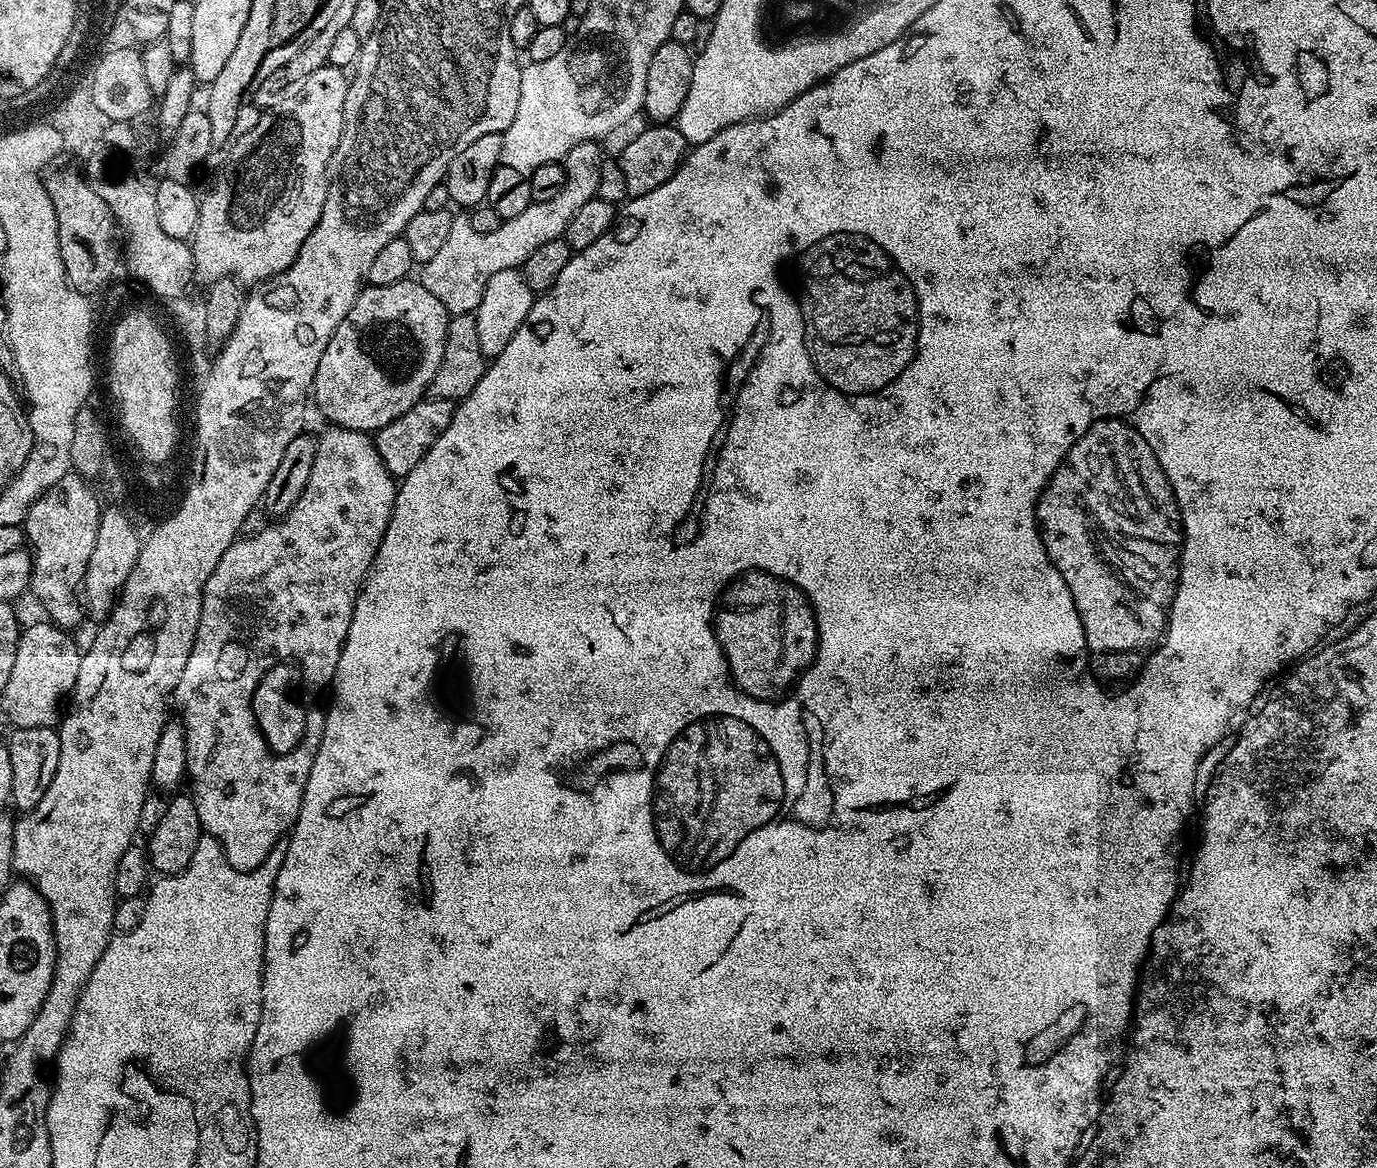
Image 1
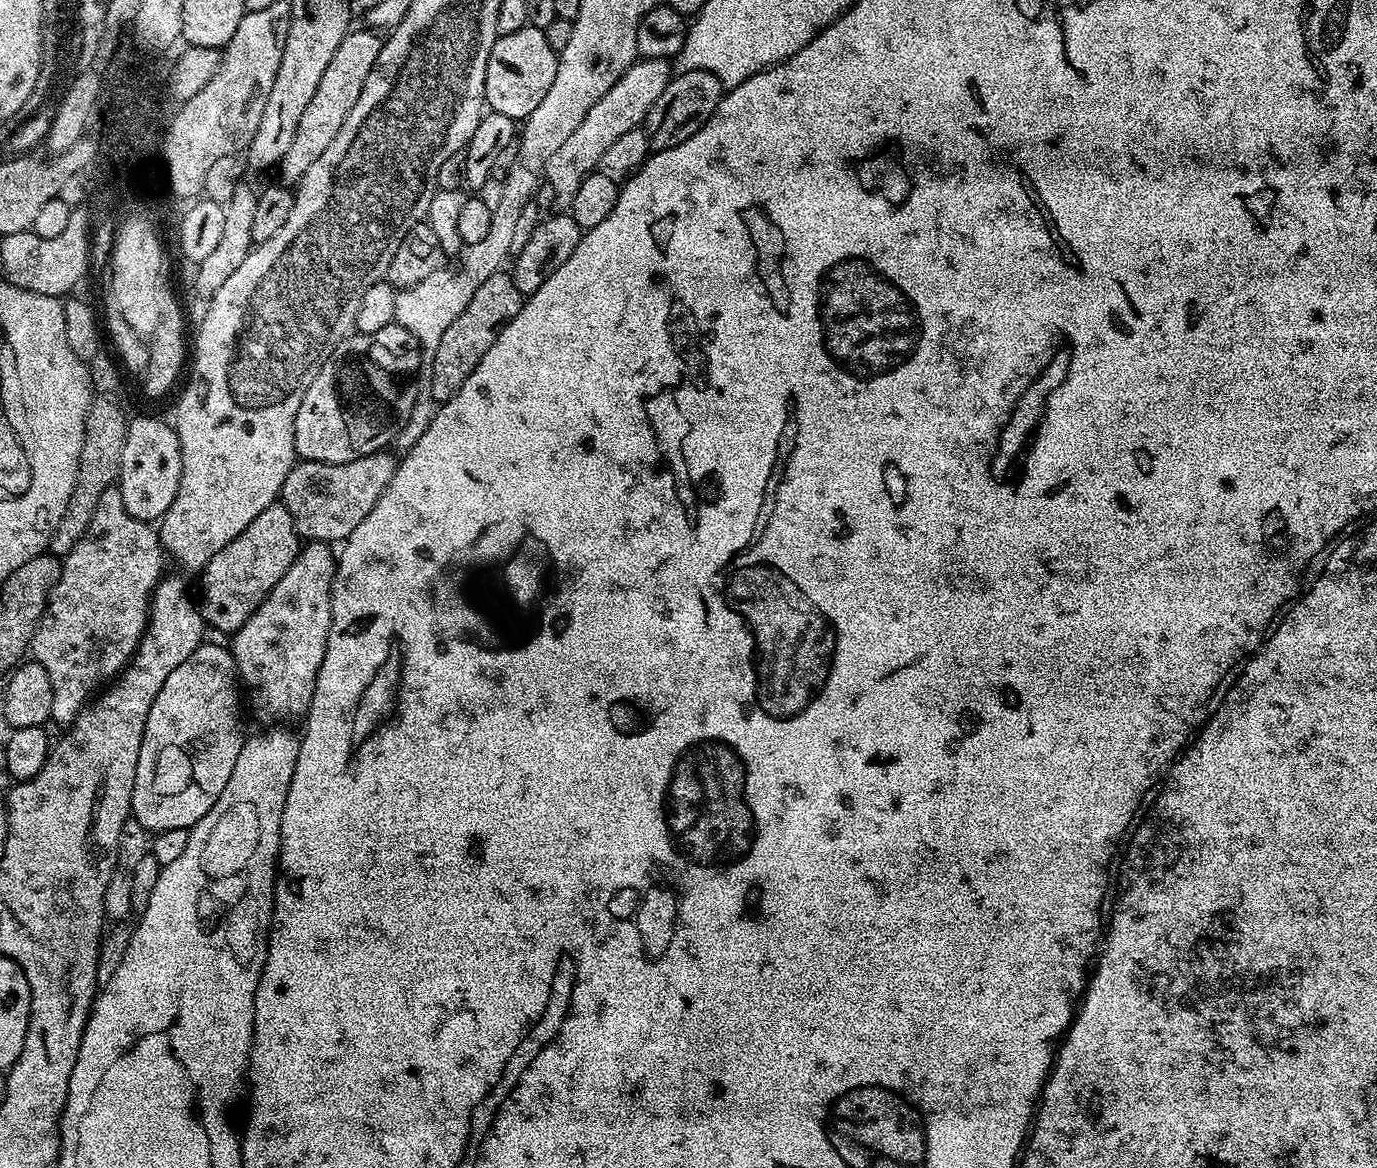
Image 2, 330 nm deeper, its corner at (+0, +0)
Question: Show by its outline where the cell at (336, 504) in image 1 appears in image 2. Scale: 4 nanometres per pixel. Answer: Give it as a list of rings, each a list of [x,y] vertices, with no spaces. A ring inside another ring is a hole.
[[[324,542],[305,543],[290,570],[278,578],[274,590],[268,592],[258,610],[254,610],[248,621],[230,636],[230,651],[239,679],[245,689],[264,696],[264,712],[272,712],[272,722],[284,722],[287,716],[303,717],[312,701],[332,621],[332,580],[336,577],[338,556],[328,548],[331,547]]]

